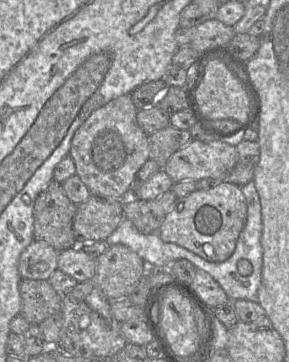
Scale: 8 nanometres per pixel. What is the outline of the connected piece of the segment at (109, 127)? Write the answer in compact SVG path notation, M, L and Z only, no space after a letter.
M122 95L93 111L75 132L68 155L91 196L118 200L130 197L138 171L150 159L148 135L138 125L137 112L131 95Z

